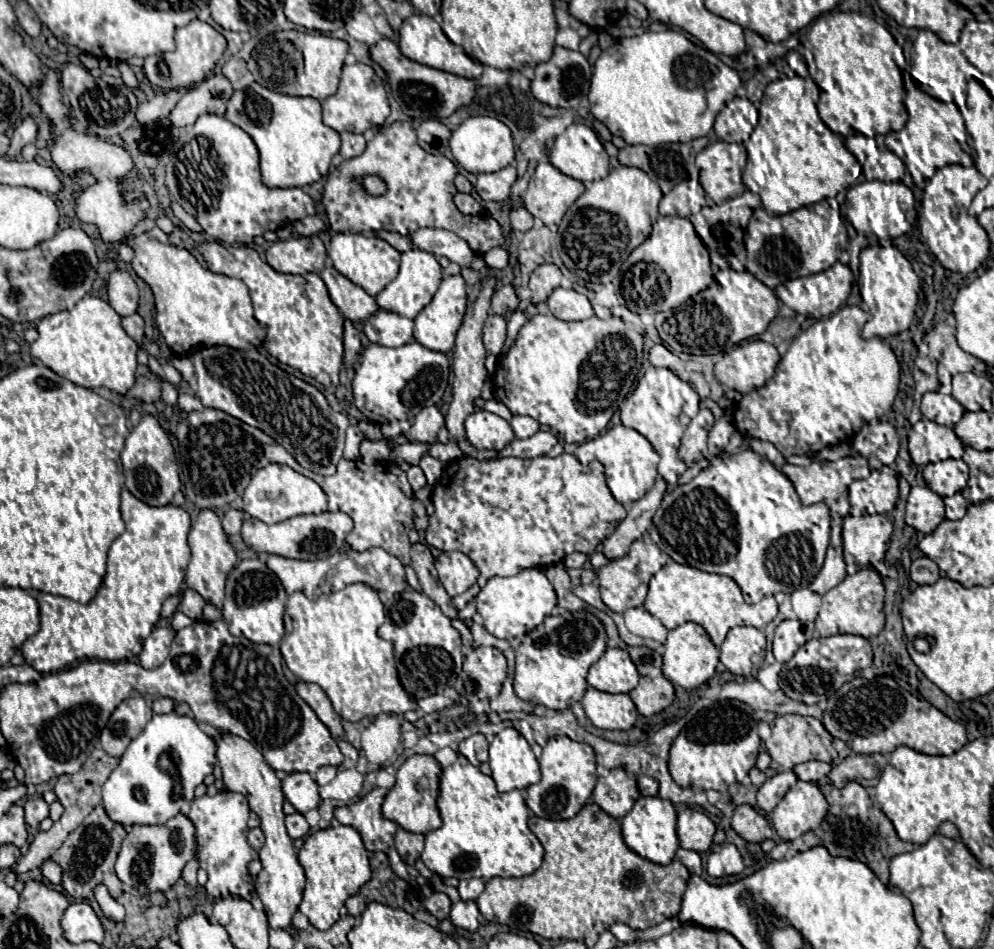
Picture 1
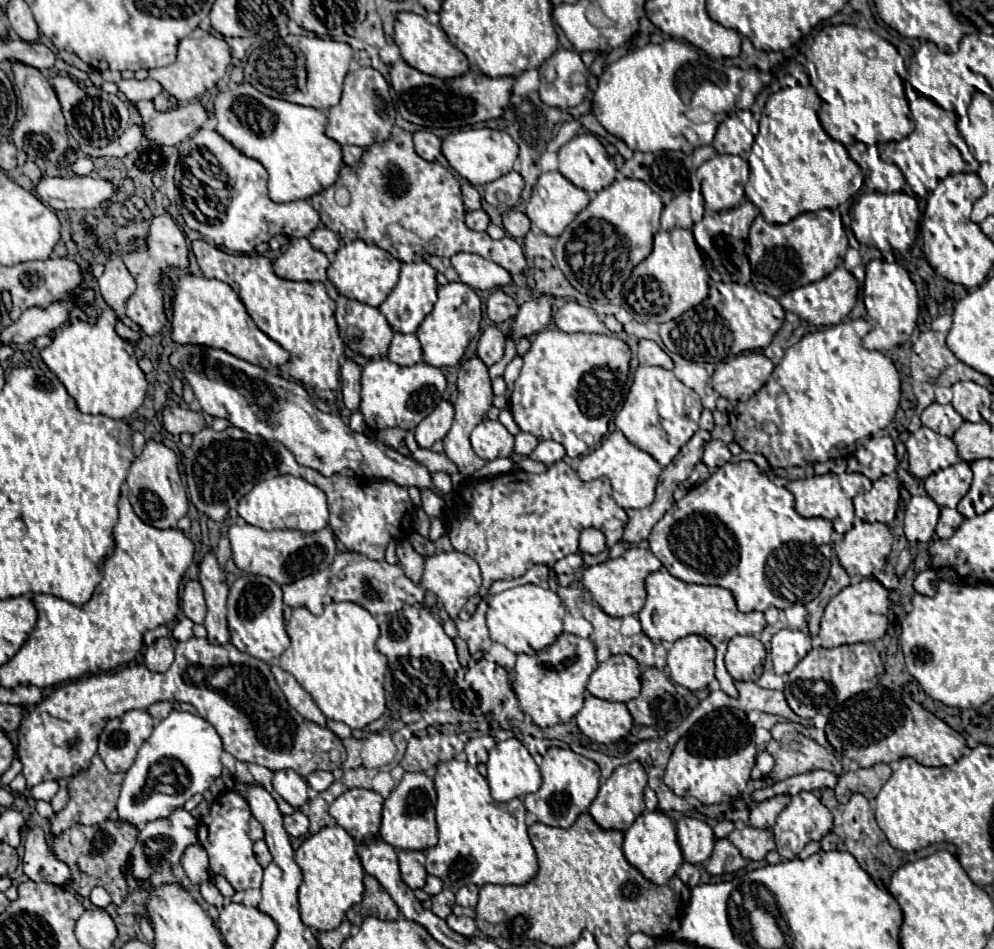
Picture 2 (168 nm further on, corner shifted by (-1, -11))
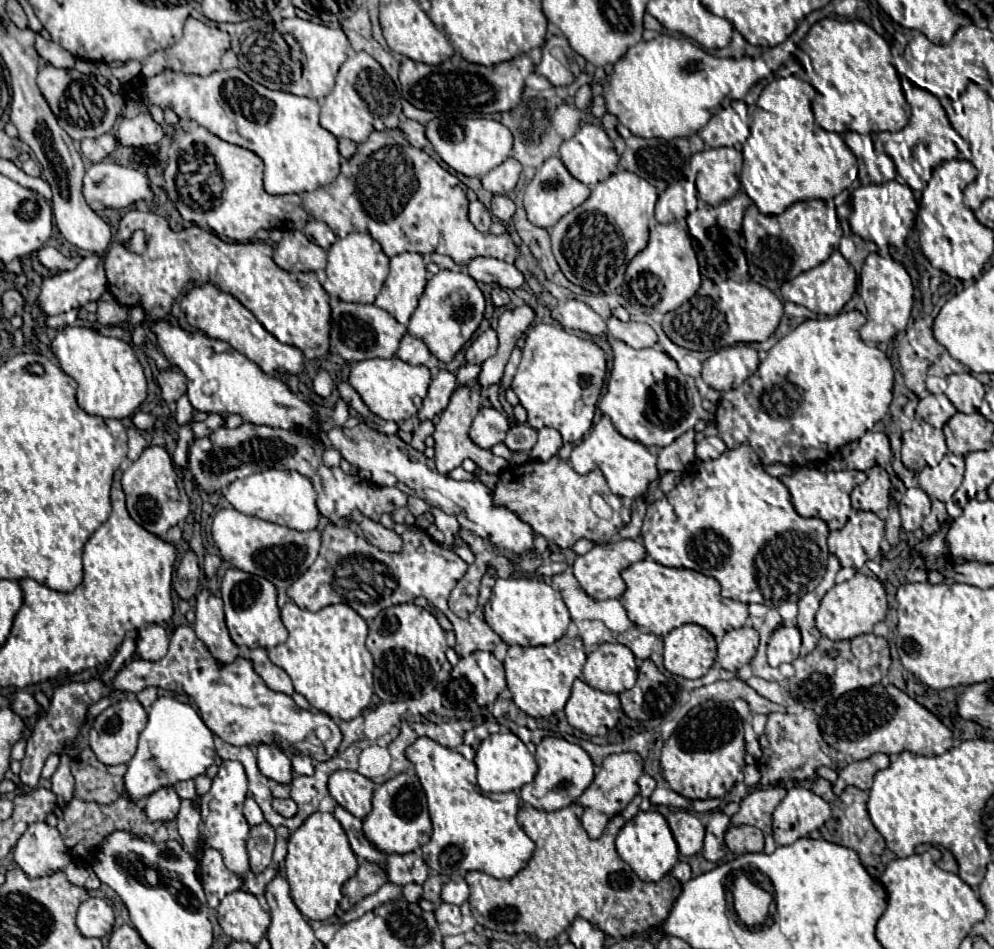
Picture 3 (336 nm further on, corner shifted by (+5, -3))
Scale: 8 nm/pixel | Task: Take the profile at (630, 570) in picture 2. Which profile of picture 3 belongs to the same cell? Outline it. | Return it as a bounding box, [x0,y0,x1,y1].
[573,538,647,600]

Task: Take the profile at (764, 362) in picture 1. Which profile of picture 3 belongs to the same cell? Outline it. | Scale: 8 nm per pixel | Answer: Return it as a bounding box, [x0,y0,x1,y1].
[703,344,759,390]

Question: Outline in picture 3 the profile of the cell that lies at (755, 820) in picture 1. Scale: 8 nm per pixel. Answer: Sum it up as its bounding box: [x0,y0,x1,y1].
[725,826,763,854]

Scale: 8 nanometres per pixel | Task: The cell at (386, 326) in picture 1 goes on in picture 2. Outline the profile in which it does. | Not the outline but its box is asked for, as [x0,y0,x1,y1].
[387,332,423,366]

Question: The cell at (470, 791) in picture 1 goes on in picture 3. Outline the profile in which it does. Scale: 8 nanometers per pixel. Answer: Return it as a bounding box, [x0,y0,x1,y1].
[405,736,535,878]

